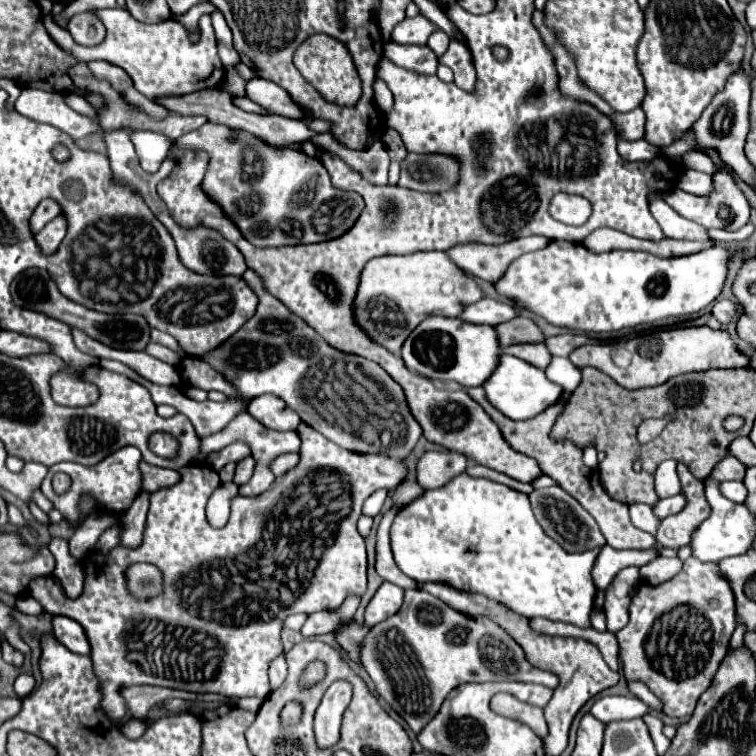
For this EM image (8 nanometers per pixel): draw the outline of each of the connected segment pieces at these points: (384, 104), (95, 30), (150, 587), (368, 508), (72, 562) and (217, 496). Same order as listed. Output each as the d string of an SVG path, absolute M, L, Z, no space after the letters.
M376 78L376 82L374 82L374 98L376 98L376 104L382 112L388 114L392 110L392 92L384 84L384 80L380 80L380 78Z
M90 12L72 16L70 22L68 22L68 32L76 40L76 44L84 44L84 46L100 44L106 36L104 24Z
M132 564L126 572L128 592L136 598L158 596L164 588L162 572L154 564Z
M376 490L376 492L364 502L362 512L364 512L364 514L370 514L370 516L376 516L376 514L382 510L382 506L384 506L386 494L388 494L386 490Z
M52 538L48 548L50 548L50 552L56 558L56 568L54 568L52 574L60 582L60 586L64 588L64 594L68 594L68 598L82 596L82 590L84 590L84 568L70 554L68 542L62 540L62 538Z
M222 484L212 494L212 498L208 500L206 514L208 514L208 522L214 528L222 528L228 522L228 516L230 516L230 498L234 498L236 494L238 494L238 486L236 484Z

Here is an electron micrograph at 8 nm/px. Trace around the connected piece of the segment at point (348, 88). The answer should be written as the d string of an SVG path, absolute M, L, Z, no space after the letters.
M312 34L308 40L304 40L304 44L300 44L294 52L294 66L329 102L352 106L362 95L360 76L348 48L328 34Z

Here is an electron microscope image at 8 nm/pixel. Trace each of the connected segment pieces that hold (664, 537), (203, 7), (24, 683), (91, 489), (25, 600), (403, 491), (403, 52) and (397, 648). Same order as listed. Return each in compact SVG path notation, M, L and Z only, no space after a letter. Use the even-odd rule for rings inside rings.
M678 464L678 476L682 484L682 494L686 506L682 512L668 516L660 522L656 532L656 542L664 548L680 548L690 544L692 532L710 516L710 506L704 496L704 482L696 480L684 464Z
M204 2L204 4L196 4L190 12L186 12L184 16L172 16L174 20L178 20L182 26L186 26L186 30L189 30L190 38L193 42L198 41L199 31L197 31L197 24L202 14L210 14L214 10L214 4L210 2Z
M20 674L20 676L16 678L16 682L14 682L14 692L16 692L20 698L28 696L32 688L34 688L34 678L32 678L30 674Z
M126 446L122 450L116 450L114 454L110 454L104 462L100 464L94 464L94 466L82 466L82 464L76 464L76 462L60 462L58 466L50 466L48 474L56 474L56 472L64 472L70 476L72 480L72 486L68 488L68 492L64 494L56 494L52 490L52 484L41 484L41 491L52 504L56 510L60 510L70 522L76 522L76 514L78 514L78 498L80 494L88 492L96 498L98 502L98 508L102 510L110 510L110 512L116 512L116 514L122 514L130 504L132 500L136 498L136 494L140 492L140 474L138 474L138 464L140 460L140 452L134 448L134 446ZM88 470L88 472L86 472ZM100 498L104 498L106 502L100 502Z
M22 594L22 596L18 596L18 602L16 602L16 606L18 606L18 610L20 612L24 612L24 614L42 614L44 610L42 610L42 606L32 598L32 596L28 596L28 594Z
M406 482L404 486L400 486L400 490L394 496L394 504L396 506L406 506L410 502L414 502L416 498L420 498L424 494L424 490L418 486L418 482Z
M384 42L384 58L400 68L420 74L436 74L438 68L438 58L428 46L402 46L396 42Z
M406 590L400 610L386 620L386 626L370 628L362 642L362 664L366 666L378 694L408 722L416 734L436 716L446 694L464 682L510 680L538 683L551 686L552 689L558 686L558 676L554 672L532 666L522 646L496 622L484 622L484 616L468 616L458 612L424 590Z

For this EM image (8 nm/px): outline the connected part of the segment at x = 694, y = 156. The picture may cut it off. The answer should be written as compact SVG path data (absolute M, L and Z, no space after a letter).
M686 152L682 156L682 164L690 166L694 170L702 170L706 174L714 174L714 170L716 170L714 164L712 164L712 160L706 154L700 154L700 152Z

